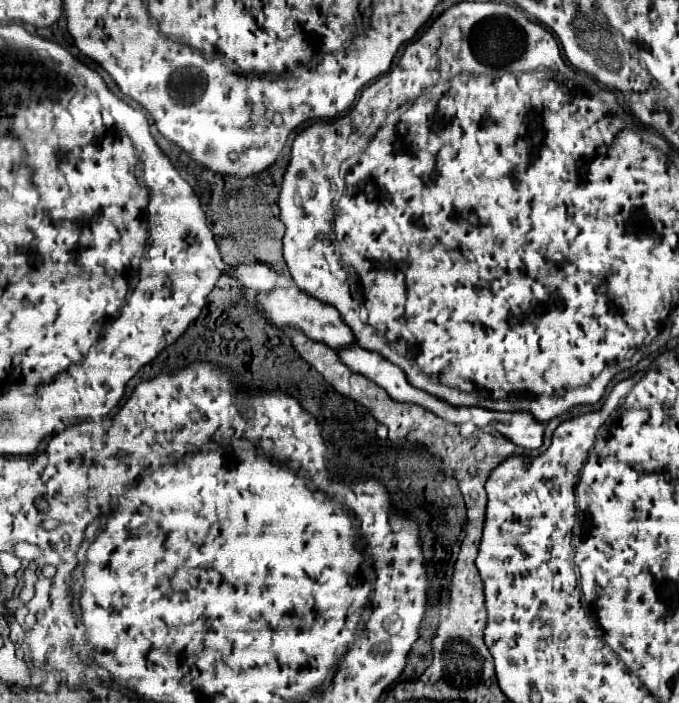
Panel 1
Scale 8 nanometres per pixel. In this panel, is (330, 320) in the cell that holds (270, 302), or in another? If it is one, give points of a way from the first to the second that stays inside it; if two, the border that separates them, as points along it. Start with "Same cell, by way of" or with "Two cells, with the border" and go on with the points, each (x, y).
Same cell, by way of (299, 313)

